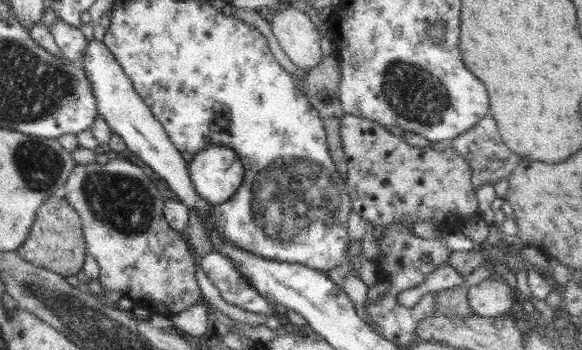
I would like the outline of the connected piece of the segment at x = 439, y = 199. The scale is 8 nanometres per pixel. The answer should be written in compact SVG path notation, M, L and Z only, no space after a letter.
M345 114L341 118L339 135L347 165L346 189L351 200L351 210L372 222L375 228L397 222L403 216L416 216L413 222L434 220L444 226L446 232L454 233L460 232L463 224L479 213L470 167L450 142L435 142L424 148L412 146L380 123L353 114Z

